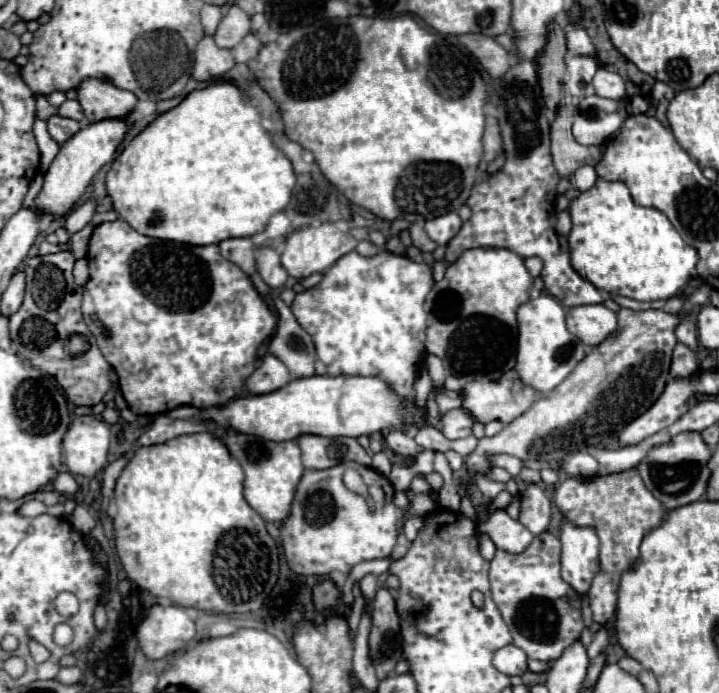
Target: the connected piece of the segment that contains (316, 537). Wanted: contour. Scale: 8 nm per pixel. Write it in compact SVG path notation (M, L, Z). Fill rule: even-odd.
M353 461L335 465L325 471L307 471L297 485L289 517L281 527L283 551L289 567L297 575L325 577L331 571L341 571L347 575L359 561L387 557L397 541L395 523L399 519L399 511L393 505L393 493L393 485L387 477ZM349 467L361 471L361 477L369 487L369 497L375 501L373 511L369 509L365 497L345 487L343 473Z

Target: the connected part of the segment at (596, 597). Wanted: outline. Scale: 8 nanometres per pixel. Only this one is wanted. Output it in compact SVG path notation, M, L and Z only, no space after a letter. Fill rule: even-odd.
M637 469L615 473L615 477L609 475L595 479L567 479L555 489L553 501L569 521L575 521L577 525L591 525L597 529L601 541L601 571L591 583L589 601L593 621L603 625L615 615L621 573L635 563L635 559L639 557L643 535L661 525L667 511L663 509L663 505L659 505L659 501L655 501L655 497L651 497L651 493L647 493L647 487L643 485Z

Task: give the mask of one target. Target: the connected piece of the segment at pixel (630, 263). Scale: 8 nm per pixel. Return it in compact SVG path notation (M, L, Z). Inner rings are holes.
M599 181L571 203L573 229L569 235L571 265L581 277L587 277L597 289L611 295L625 295L637 301L657 301L673 297L695 275L699 263L697 249L687 245L675 231L671 221L653 207L633 203L629 189L619 181Z

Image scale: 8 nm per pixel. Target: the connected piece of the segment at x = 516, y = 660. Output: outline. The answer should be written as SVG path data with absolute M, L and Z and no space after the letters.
M505 645L495 651L493 665L505 675L521 675L527 669L527 655L517 645Z

